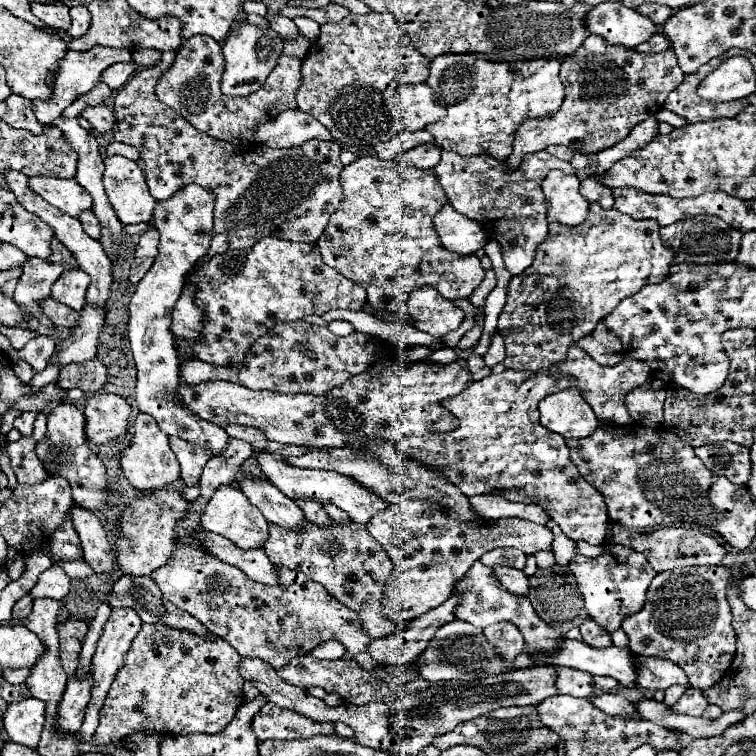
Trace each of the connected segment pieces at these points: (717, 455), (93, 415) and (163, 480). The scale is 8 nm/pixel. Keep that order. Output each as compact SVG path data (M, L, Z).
M732 441L710 443L696 449L702 463L716 475L728 477L732 483L744 485L750 477L750 453L746 447Z
M108 393L94 395L86 399L84 417L86 417L88 441L94 445L110 443L126 433L130 405L118 395Z
M138 413L138 417L134 419L130 447L124 449L124 453L120 457L120 467L126 475L126 479L130 481L130 485L140 493L150 493L150 491L162 489L162 487L174 483L176 479L180 479L180 463L168 445L168 435L162 429L158 429L156 421L146 413Z

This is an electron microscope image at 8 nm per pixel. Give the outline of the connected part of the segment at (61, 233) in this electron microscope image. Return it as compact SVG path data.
M6 171L6 173L4 173L4 181L6 181L6 185L10 187L10 191L16 195L18 203L20 203L26 211L38 215L42 221L46 221L46 223L56 231L56 237L68 247L68 251L72 251L72 255L74 255L76 261L80 263L80 269L84 269L84 271L90 275L92 281L90 281L90 285L88 285L86 303L92 303L94 307L106 307L106 303L108 303L108 299L110 299L110 285L112 285L112 271L110 271L110 269L112 269L112 263L108 261L106 253L102 251L100 241L90 239L90 237L84 233L84 229L82 229L82 225L80 225L78 219L72 219L70 215L64 215L60 209L52 207L52 205L50 205L48 201L44 201L40 195L32 193L32 189L28 189L28 177L20 175L20 171Z

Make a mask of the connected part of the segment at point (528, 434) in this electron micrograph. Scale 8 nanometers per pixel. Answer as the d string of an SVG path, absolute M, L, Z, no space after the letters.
M572 345L568 351L568 359L564 363L558 363L550 367L548 371L540 373L520 373L506 369L500 375L488 375L482 381L470 383L464 393L442 399L440 403L458 417L460 427L449 433L433 434L430 437L409 437L395 443L400 452L410 452L414 461L420 461L424 465L432 465L436 471L444 473L454 485L462 489L464 495L474 497L474 495L500 495L508 501L522 501L522 503L536 503L544 511L548 511L550 519L554 519L560 529L574 541L586 541L590 545L602 545L606 537L606 527L608 527L608 513L602 495L584 479L578 475L574 463L568 457L568 446L565 439L556 433L548 431L542 427L540 413L538 413L538 403L562 389L578 387L584 395L584 399L590 403L594 409L596 417L606 423L616 423L616 425L628 425L630 415L624 405L624 397L628 391L636 389L650 377L650 367L642 361L632 361L632 359L622 359L616 367L602 367L588 353L584 353L578 345Z

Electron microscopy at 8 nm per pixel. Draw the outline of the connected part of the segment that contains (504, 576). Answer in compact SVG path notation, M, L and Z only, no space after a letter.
M494 567L494 577L500 581L500 585L510 591L512 595L526 595L528 591L528 577L512 567Z

